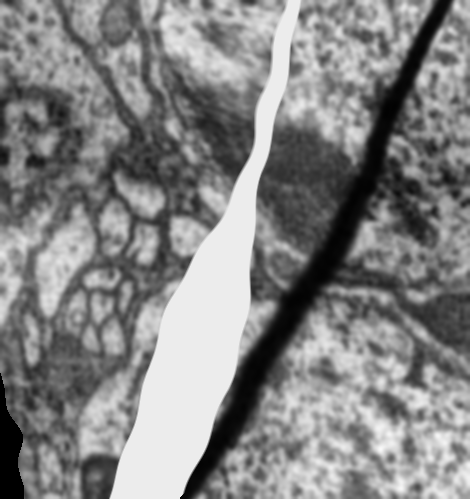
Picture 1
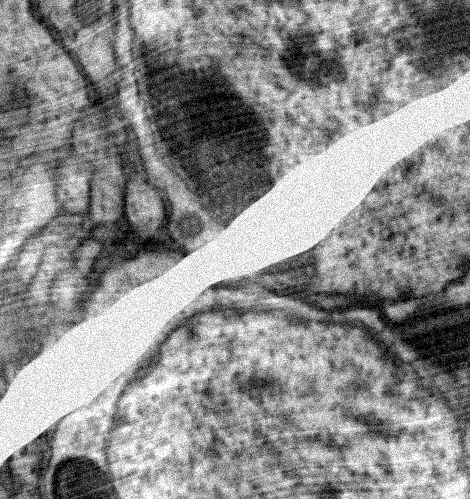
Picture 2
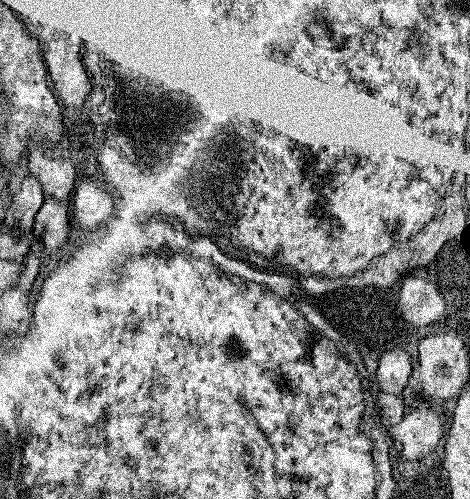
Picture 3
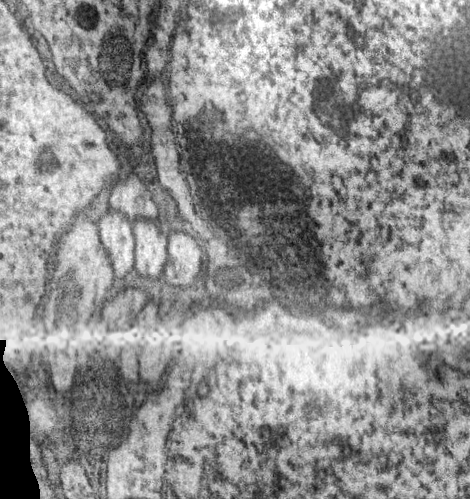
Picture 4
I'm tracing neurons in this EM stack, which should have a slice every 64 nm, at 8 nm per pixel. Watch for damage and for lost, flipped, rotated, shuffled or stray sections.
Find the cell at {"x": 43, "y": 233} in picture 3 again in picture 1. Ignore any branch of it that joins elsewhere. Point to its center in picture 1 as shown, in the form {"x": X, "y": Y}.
{"x": 142, "y": 251}

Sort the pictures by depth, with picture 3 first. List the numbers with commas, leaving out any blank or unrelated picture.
3, 1, 2, 4

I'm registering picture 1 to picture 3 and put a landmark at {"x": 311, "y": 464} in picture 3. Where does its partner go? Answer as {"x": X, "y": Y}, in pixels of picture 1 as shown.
{"x": 435, "y": 490}

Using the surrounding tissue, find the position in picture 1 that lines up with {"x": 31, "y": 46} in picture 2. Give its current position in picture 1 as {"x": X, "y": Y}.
{"x": 64, "y": 60}

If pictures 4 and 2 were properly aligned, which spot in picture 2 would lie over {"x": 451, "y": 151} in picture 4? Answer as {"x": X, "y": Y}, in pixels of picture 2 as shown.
{"x": 444, "y": 143}

